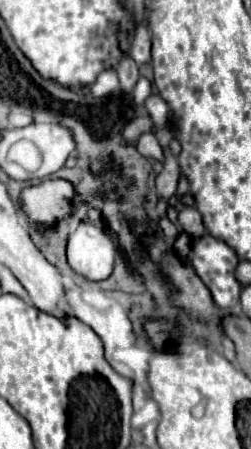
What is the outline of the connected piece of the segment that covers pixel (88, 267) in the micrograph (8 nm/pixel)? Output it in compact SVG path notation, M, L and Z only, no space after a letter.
M81 221L67 239L67 259L71 269L91 281L103 281L111 275L115 255L115 239L107 233L103 221Z

